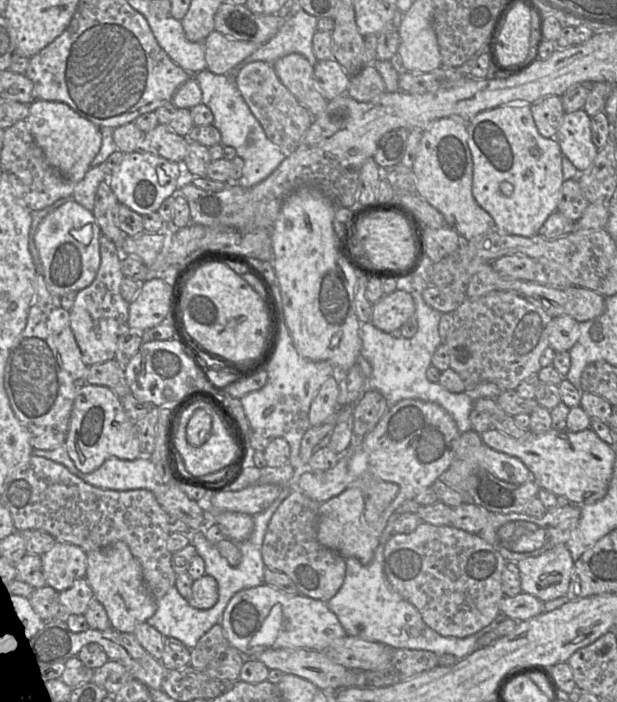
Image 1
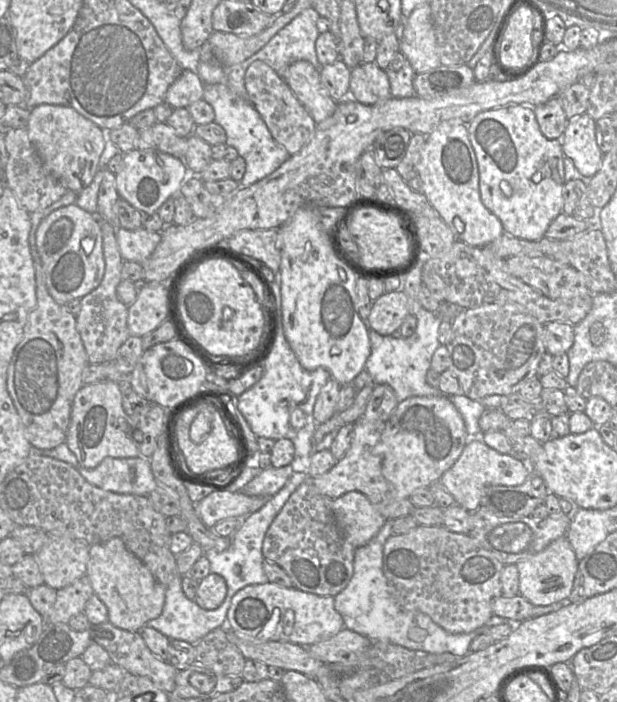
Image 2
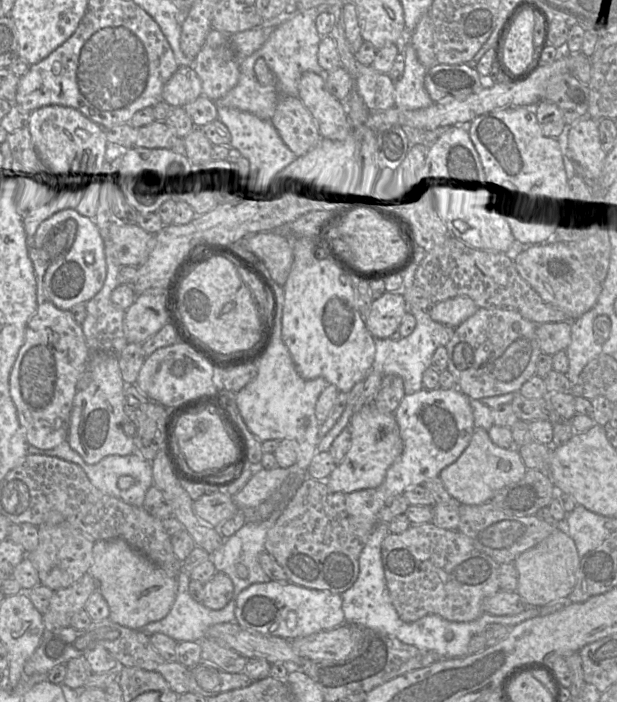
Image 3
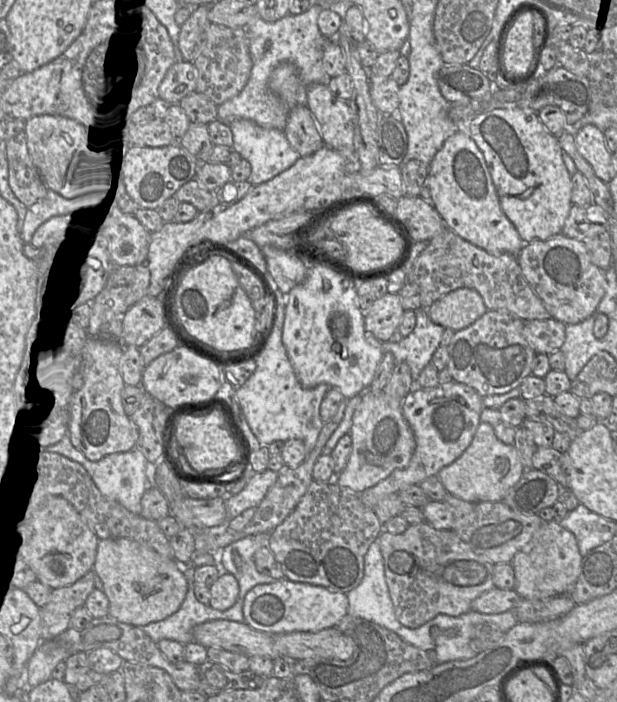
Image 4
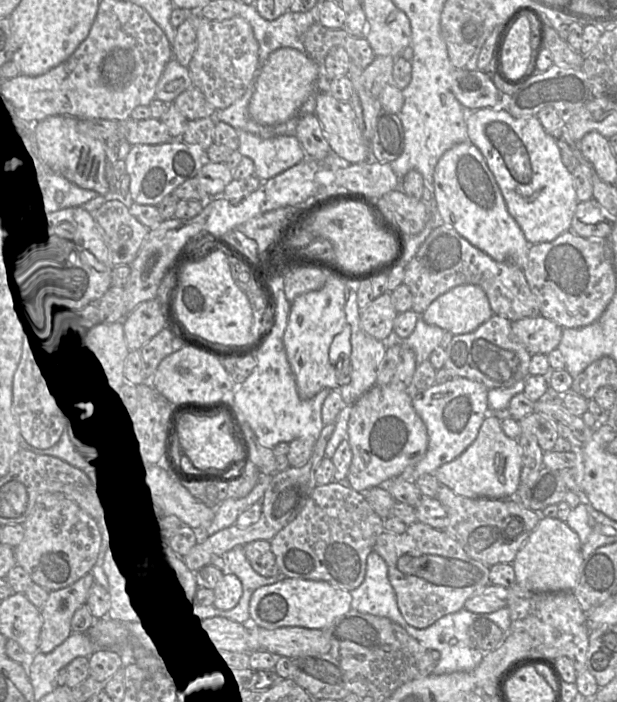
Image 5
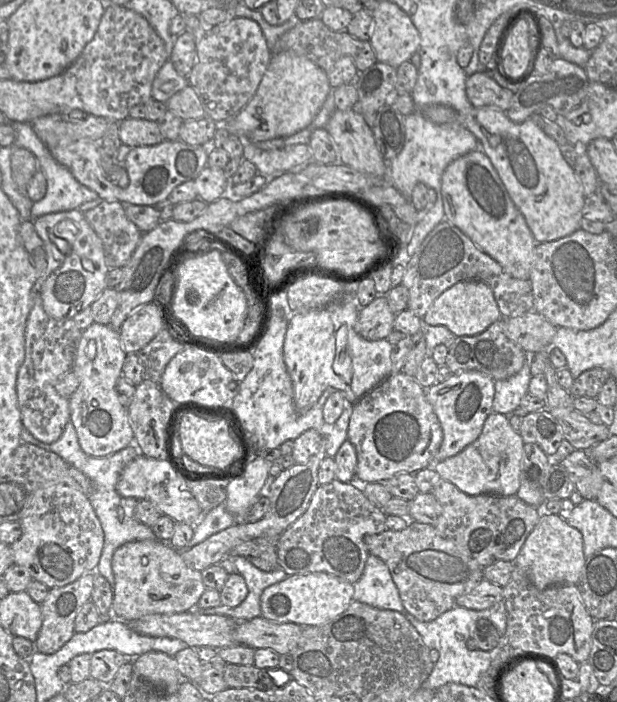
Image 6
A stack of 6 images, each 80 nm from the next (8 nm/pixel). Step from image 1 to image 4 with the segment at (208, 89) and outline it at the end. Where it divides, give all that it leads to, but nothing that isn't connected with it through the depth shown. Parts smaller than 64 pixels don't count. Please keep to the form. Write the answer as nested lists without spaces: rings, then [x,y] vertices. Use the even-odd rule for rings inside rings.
[[[235,119],[228,123],[233,134],[231,150],[240,154],[242,159],[251,165],[251,174],[248,181],[253,185],[265,183],[285,170],[289,169],[300,158],[300,155],[291,147],[283,131],[258,126],[252,121]]]

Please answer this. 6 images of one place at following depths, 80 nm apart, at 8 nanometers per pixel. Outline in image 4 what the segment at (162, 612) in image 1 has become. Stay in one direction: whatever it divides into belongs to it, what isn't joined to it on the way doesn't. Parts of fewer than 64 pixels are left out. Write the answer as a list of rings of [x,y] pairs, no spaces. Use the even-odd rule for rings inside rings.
[[[182,566],[188,581],[188,591],[179,610],[164,620],[140,627],[156,644],[162,639],[169,639],[186,645],[194,641],[193,629],[195,626],[211,620],[229,620],[226,617],[228,611],[222,613],[225,610],[219,611],[196,599],[193,571],[197,567]]]

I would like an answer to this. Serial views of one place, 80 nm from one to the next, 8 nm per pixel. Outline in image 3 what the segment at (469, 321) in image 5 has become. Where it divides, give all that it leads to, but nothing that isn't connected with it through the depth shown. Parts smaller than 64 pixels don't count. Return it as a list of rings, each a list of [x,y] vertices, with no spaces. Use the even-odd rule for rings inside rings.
[[[457,296],[433,304],[428,313],[432,320],[455,328],[478,309],[475,302],[468,296]]]

